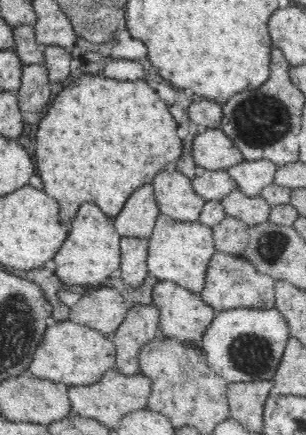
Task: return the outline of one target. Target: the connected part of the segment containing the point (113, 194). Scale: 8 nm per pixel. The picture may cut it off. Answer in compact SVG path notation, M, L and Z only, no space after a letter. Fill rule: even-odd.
M82 74L75 79L70 85L61 90L56 97L54 97L50 108L47 108L43 113L42 119L39 120L39 126L36 132L36 168L38 176L43 181L44 191L52 196L59 203L58 215L60 221L63 224L68 225L82 204L86 202L92 202L98 205L106 215L109 215L112 219L122 211L122 207L126 203L130 193L134 193L138 187L142 185L151 185L154 181L154 177L158 176L163 170L171 169L172 165L178 161L178 157L182 155L182 140L178 137L176 132L177 123L174 122L174 118L168 111L168 105L154 93L154 89L150 89L146 80L140 81L118 81L117 79L110 79L108 77L100 77L98 74Z

